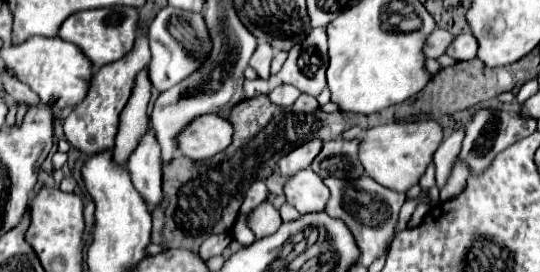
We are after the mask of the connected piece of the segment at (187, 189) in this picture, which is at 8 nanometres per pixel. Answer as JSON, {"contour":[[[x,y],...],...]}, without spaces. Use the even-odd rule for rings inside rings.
{"contour":[[[268,95],[244,99],[230,109],[228,121],[234,127],[234,137],[222,153],[206,161],[174,155],[170,163],[162,165],[162,201],[152,211],[154,227],[150,243],[162,245],[164,249],[182,247],[198,253],[200,245],[210,235],[232,231],[242,205],[240,195],[254,179],[266,179],[276,169],[278,161],[294,147],[312,139],[336,139],[354,125],[364,127],[364,115],[344,111],[324,113],[310,95],[300,95],[290,107],[274,105]]]}

